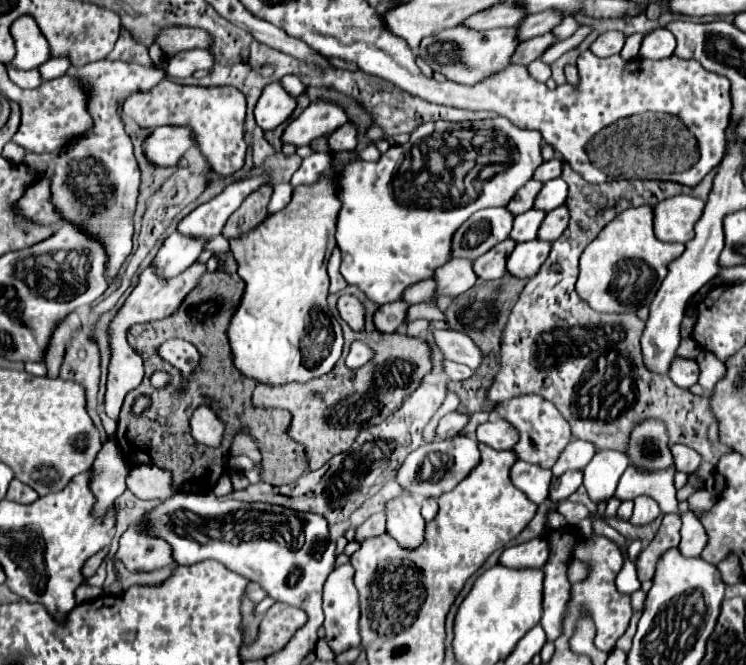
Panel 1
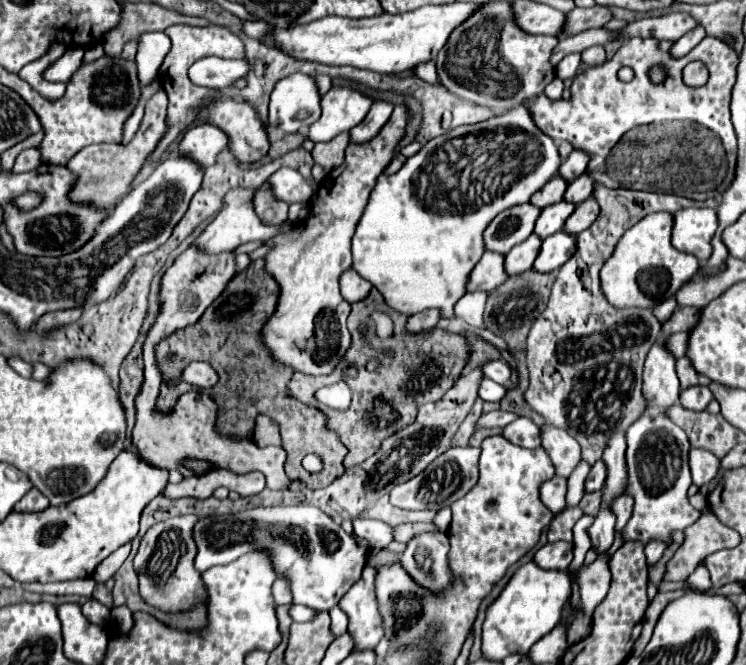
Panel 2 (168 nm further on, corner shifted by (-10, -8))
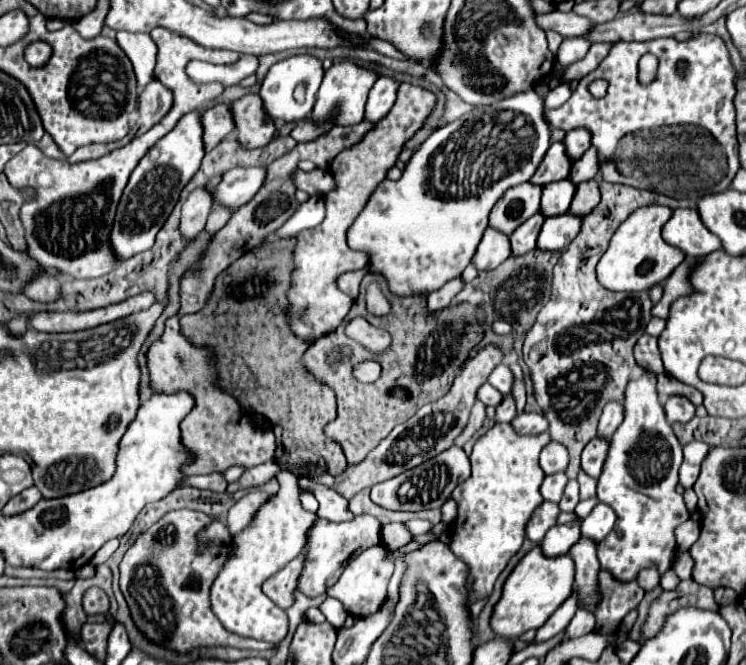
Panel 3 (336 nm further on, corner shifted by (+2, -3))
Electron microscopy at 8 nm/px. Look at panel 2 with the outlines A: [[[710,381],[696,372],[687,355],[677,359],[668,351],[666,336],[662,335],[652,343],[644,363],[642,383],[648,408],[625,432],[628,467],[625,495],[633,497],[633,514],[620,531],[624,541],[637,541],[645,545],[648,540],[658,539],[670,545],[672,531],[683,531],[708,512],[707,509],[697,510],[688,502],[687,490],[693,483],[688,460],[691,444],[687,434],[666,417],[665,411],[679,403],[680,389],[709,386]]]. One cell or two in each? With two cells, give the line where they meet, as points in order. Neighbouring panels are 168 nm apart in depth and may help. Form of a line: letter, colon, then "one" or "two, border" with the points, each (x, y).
A: two, border (677, 359), (675, 361), (675, 372), (677, 375), (677, 385), (680, 388)

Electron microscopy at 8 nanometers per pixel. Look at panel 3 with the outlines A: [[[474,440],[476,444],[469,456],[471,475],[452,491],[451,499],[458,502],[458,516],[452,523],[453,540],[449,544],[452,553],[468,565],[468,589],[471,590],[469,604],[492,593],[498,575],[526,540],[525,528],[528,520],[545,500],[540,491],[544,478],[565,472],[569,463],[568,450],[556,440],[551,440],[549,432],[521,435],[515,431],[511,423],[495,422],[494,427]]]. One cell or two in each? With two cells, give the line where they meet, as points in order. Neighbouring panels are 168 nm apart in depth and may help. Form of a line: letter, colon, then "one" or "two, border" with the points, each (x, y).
A: two, border (551, 440), (538, 455), (539, 467), (547, 475)

